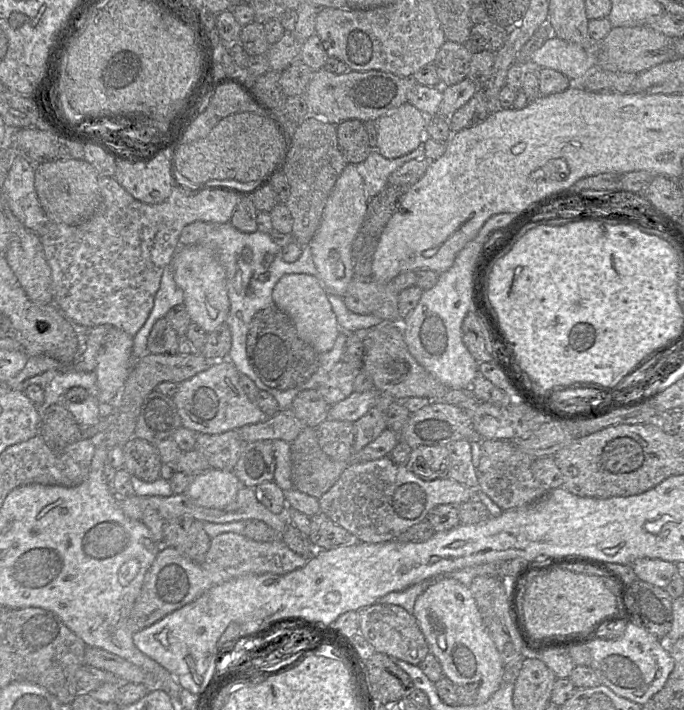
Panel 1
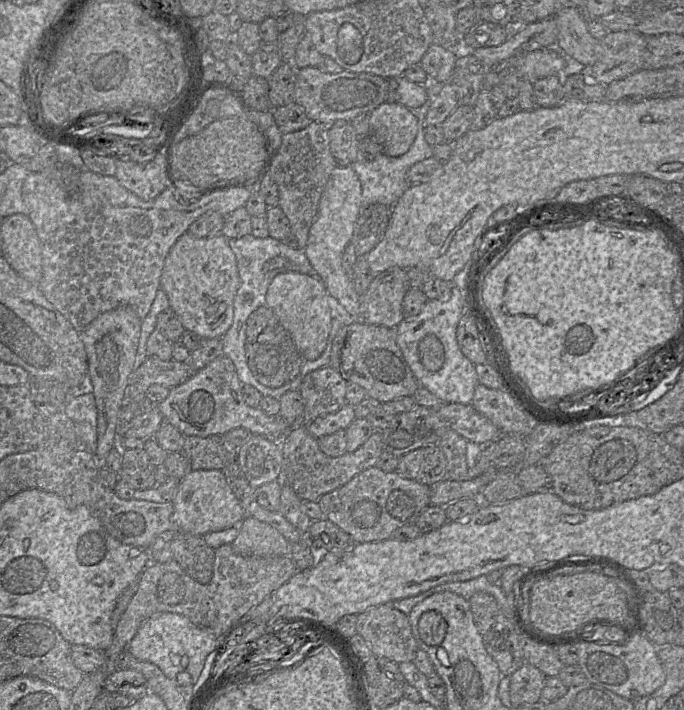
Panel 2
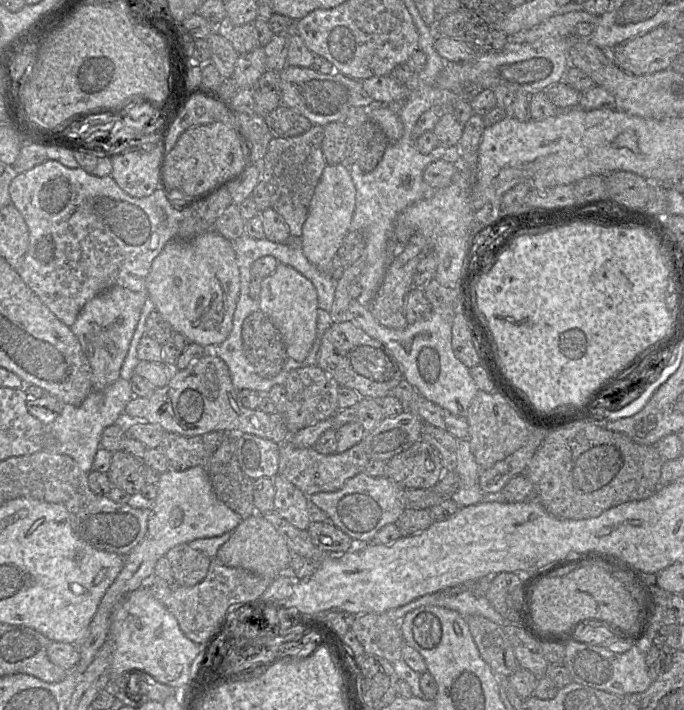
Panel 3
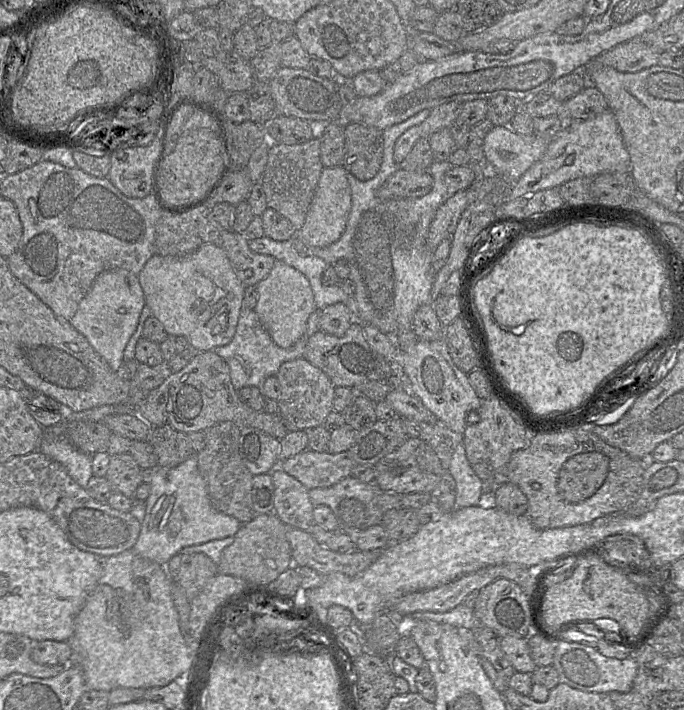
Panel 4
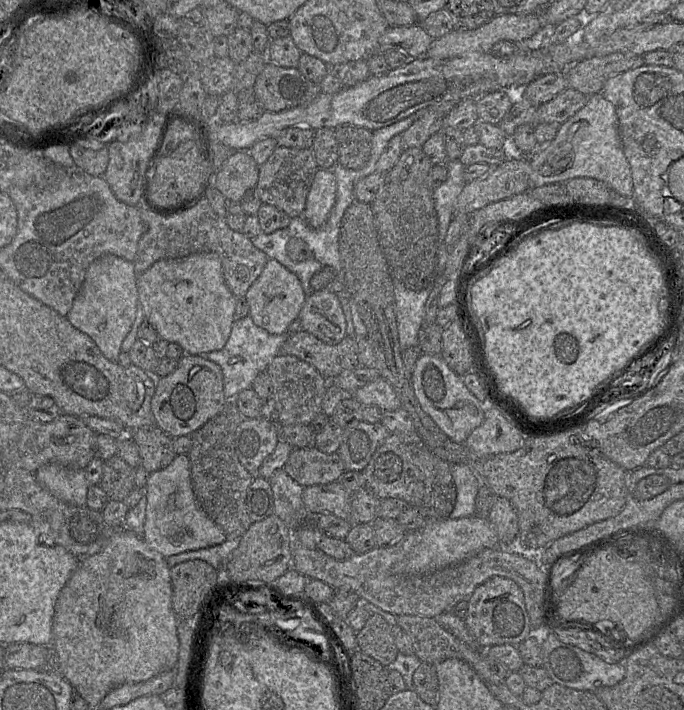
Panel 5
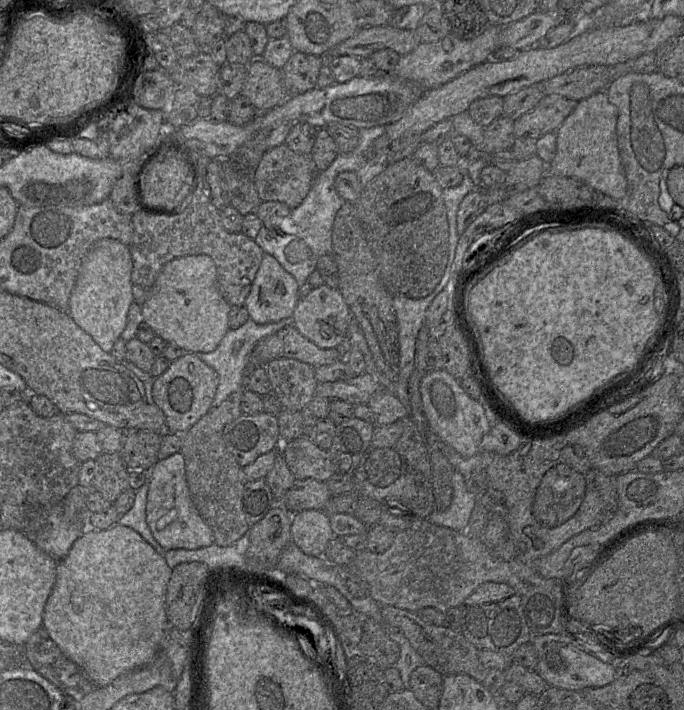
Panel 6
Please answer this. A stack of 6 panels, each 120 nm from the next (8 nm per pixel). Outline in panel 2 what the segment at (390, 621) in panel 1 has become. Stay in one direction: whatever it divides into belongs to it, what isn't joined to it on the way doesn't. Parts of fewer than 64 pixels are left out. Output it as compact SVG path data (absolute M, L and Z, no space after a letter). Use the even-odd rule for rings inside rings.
M391 604L357 615L356 633L367 643L372 655L397 664L412 662L418 650L408 616Z

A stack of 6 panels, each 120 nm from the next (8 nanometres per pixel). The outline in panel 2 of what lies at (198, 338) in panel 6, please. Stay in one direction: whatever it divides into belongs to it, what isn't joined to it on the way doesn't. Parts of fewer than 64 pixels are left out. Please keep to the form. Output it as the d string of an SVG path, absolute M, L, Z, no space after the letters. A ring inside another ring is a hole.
M189 232L181 235L167 254L160 288L166 293L170 308L177 315L185 330L200 338L222 338L230 328L234 315L234 298L240 286L236 257L222 234L213 237L195 237Z

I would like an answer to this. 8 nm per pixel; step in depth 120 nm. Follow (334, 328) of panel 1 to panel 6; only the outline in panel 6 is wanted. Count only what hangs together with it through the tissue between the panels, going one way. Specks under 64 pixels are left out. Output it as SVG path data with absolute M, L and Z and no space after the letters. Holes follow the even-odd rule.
M264 253L244 304L249 317L257 324L278 322L293 315L299 300L295 278L272 255Z

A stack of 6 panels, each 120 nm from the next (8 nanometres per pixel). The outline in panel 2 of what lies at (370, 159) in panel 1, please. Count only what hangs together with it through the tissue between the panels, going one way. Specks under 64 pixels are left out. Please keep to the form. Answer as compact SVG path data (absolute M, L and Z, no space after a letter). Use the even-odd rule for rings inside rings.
M429 81L427 84L423 85L426 87L427 91L426 102L420 107L410 108L410 111L418 120L418 133L410 149L405 154L398 157L390 157L381 153L372 161L356 161L351 165L362 186L362 209L374 203L383 203L394 206L405 191L411 186L407 180L408 170L415 163L434 157L432 147L426 142L424 137L425 117L432 102L443 88L444 83Z

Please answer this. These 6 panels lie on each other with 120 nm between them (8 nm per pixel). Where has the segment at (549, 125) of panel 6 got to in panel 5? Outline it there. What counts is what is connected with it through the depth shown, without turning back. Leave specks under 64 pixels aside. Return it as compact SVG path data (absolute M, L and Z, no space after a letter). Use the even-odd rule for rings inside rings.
M565 89L552 100L537 106L532 126L548 123L563 124L585 106L589 97L575 89Z

